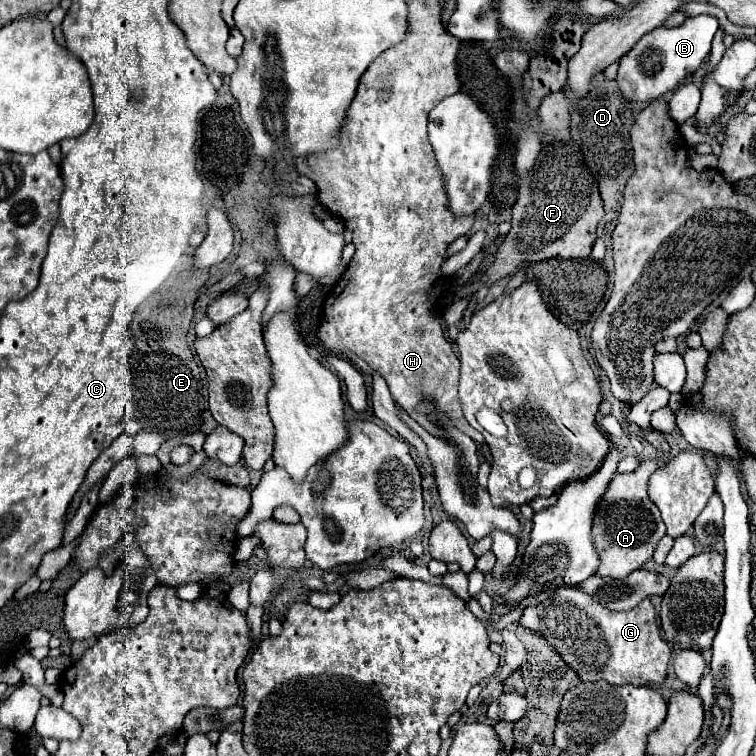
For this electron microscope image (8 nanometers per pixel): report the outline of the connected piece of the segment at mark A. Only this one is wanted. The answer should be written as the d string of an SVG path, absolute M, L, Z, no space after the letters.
M642 461L640 467L632 473L616 473L602 495L592 525L592 541L600 557L600 565L596 569L598 577L624 579L632 571L642 569L646 561L652 559L652 553L658 541L666 535L664 521L660 519L658 507L648 499L646 487L650 475L658 469L656 461Z

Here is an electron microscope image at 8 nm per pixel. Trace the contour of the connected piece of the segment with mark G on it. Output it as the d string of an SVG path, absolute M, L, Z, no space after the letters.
M562 587L536 607L526 607L520 625L546 635L562 659L574 667L582 681L606 681L610 685L662 683L668 673L672 649L656 627L656 611L648 599L630 611L610 611L580 589Z

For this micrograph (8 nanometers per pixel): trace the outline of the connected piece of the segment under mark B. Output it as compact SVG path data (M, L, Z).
M712 15L688 17L678 27L658 27L650 35L644 35L638 45L620 59L616 83L624 101L648 103L670 91L674 91L690 73L694 73L708 57L710 43L718 31L718 19Z

